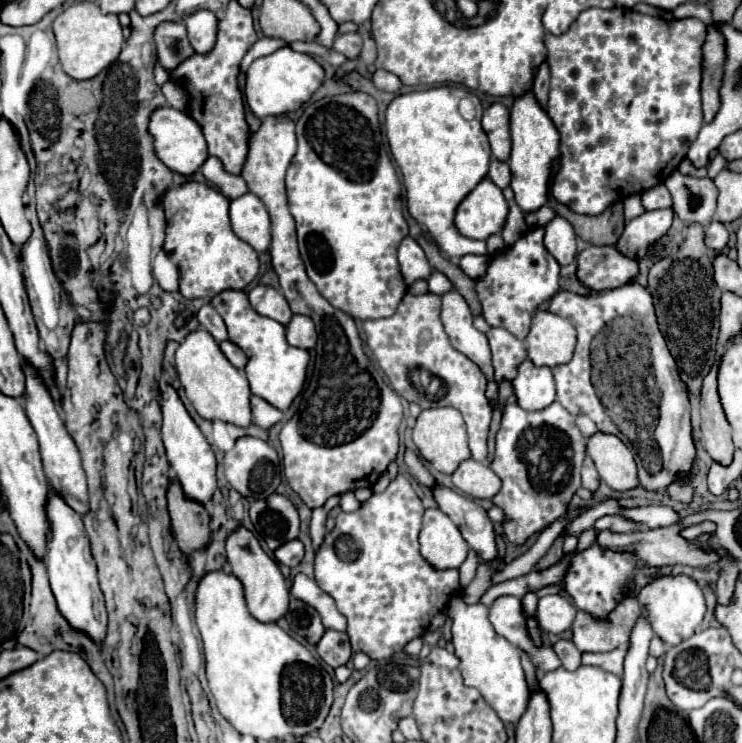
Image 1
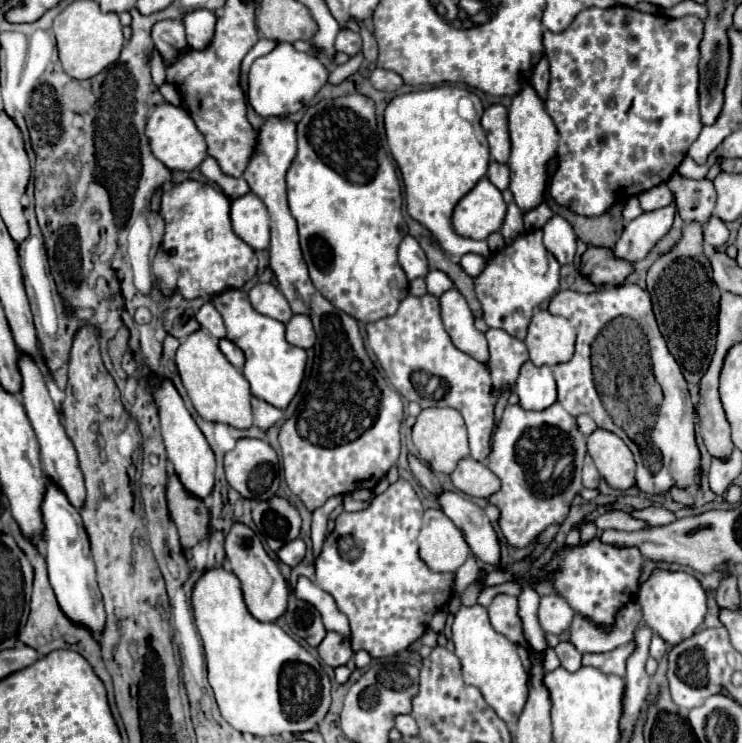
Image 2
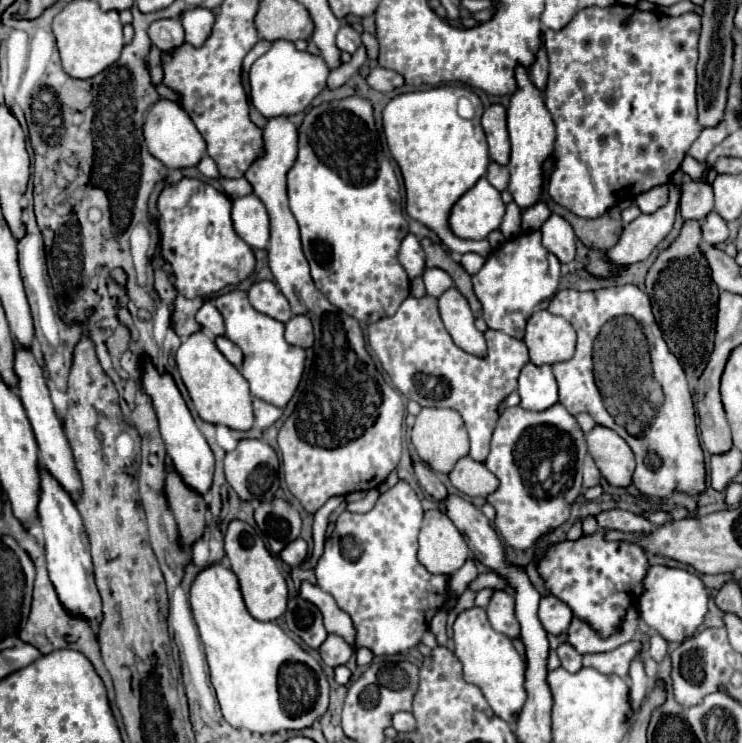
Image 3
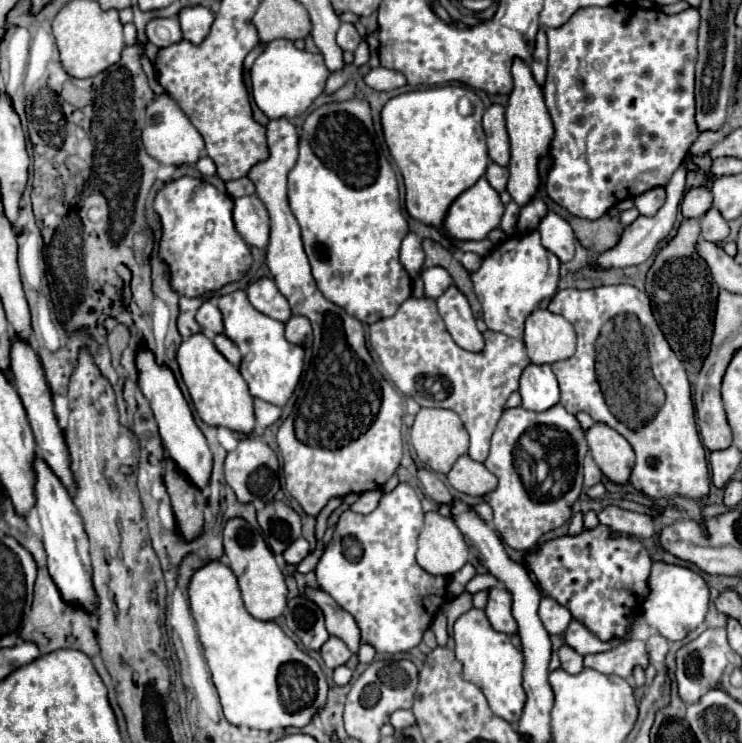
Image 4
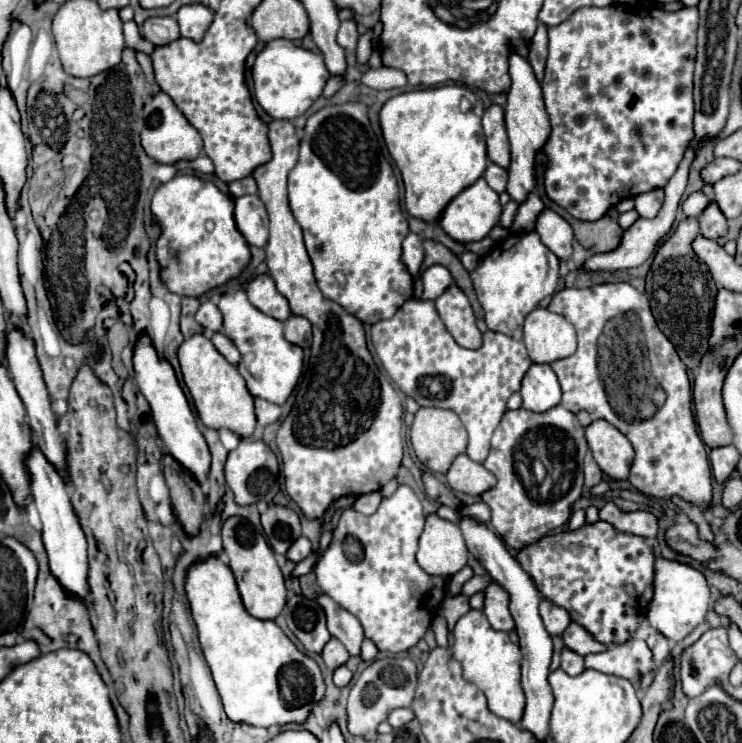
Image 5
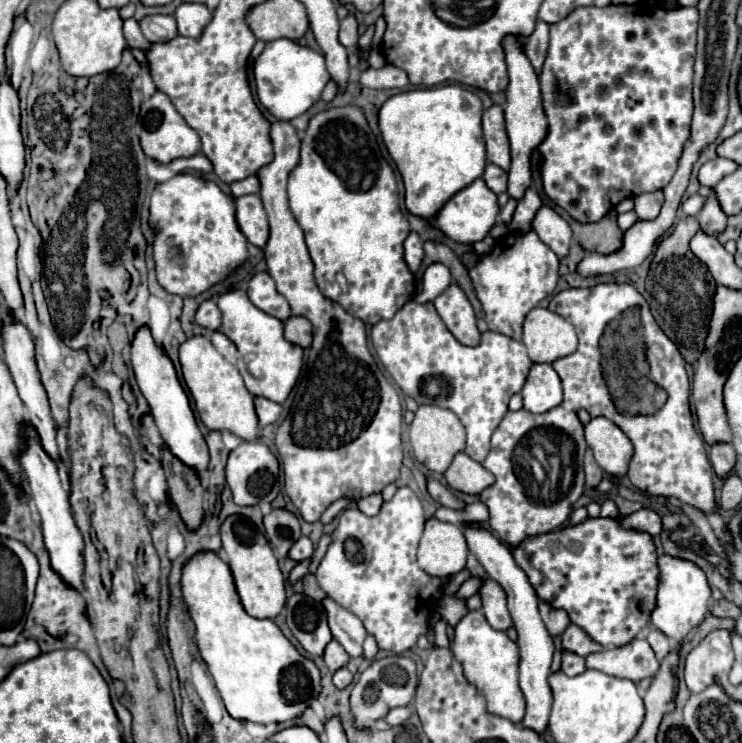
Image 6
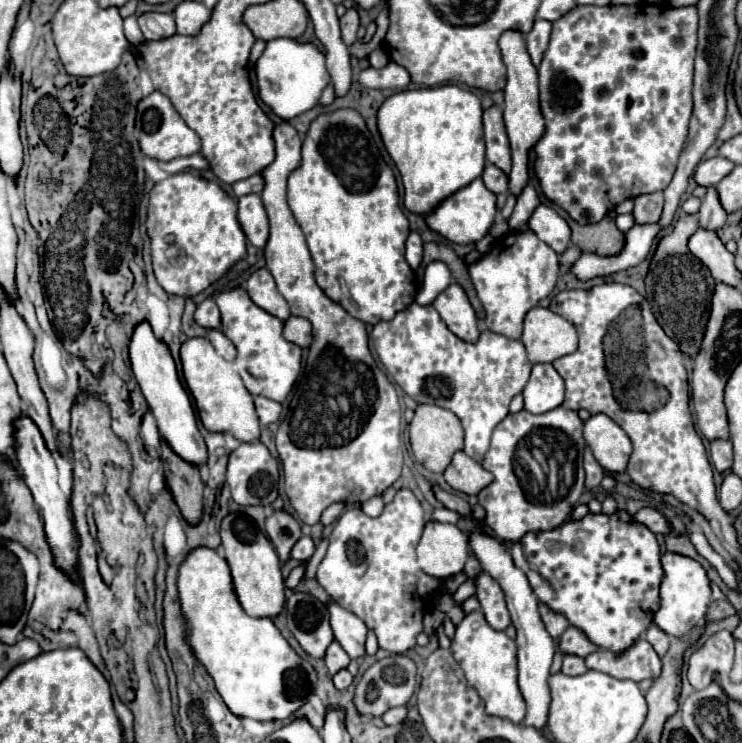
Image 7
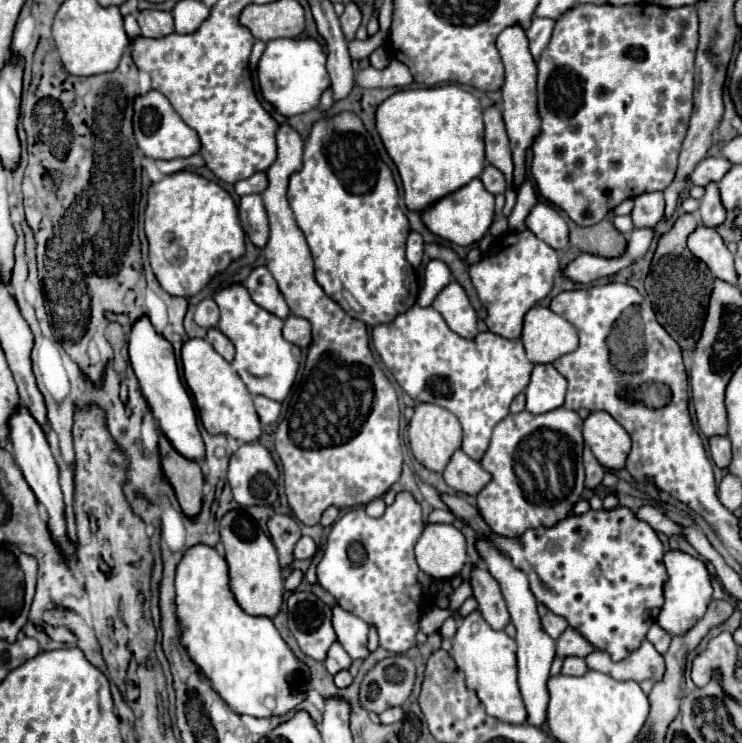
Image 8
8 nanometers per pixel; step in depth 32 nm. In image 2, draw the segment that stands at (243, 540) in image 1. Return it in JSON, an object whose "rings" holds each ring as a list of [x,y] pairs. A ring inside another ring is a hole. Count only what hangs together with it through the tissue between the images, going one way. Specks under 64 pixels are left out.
{"rings":[[[234,522],[230,532],[226,534],[226,556],[232,564],[232,572],[238,576],[242,584],[244,602],[250,614],[260,622],[274,622],[276,618],[280,618],[286,612],[286,604],[288,604],[288,594],[290,594],[288,584],[280,574],[278,562],[268,556],[254,530],[242,522]]]}

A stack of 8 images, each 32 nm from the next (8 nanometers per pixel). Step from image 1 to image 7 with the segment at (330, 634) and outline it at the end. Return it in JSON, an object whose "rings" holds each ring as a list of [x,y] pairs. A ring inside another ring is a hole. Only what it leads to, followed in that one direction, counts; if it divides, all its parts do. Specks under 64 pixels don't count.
{"rings":[[[332,642],[332,644],[330,644],[330,648],[326,650],[324,662],[326,662],[328,672],[330,672],[330,674],[336,674],[338,670],[348,668],[348,664],[350,664],[350,656],[344,652],[344,648],[340,648],[340,644]]]}

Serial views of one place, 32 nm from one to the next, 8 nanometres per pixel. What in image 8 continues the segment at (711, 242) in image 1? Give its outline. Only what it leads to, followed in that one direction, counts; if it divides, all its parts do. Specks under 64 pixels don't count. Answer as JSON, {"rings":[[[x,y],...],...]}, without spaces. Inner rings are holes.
{"rings":[[[716,182],[706,186],[706,194],[700,200],[698,214],[700,214],[702,224],[710,226],[710,228],[714,228],[726,220],[726,208],[720,204],[720,190],[718,190]]]}

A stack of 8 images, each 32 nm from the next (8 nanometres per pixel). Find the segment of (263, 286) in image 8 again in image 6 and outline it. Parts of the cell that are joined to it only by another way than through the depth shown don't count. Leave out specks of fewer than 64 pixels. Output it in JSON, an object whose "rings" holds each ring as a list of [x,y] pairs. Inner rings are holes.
{"rings":[[[264,270],[258,272],[250,278],[248,282],[248,298],[252,300],[252,304],[256,304],[260,310],[264,310],[266,314],[278,318],[278,320],[286,320],[290,318],[290,306],[286,302],[284,296],[278,294],[276,284],[272,280],[272,276]]]}

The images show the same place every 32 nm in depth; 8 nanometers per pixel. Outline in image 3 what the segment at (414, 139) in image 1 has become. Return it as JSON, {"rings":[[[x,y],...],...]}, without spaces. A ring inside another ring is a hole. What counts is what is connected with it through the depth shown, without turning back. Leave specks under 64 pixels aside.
{"rings":[[[446,84],[438,88],[398,94],[386,104],[382,122],[390,154],[400,166],[406,192],[405,210],[410,218],[432,228],[450,252],[476,252],[486,258],[492,252],[488,240],[464,240],[454,236],[448,228],[450,208],[466,190],[478,182],[478,178],[486,174],[490,164],[488,144],[480,124],[482,110],[484,108],[480,98],[469,87]],[[460,96],[470,98],[476,106],[474,120],[464,120],[458,116],[456,102]]]}

